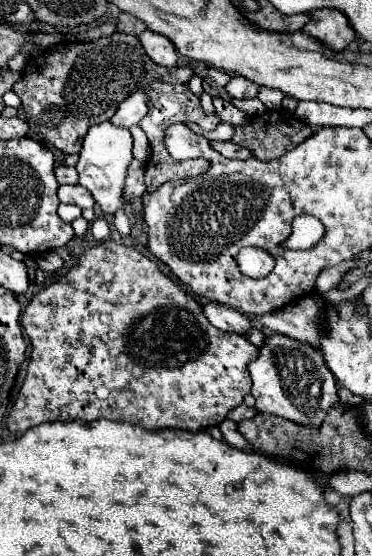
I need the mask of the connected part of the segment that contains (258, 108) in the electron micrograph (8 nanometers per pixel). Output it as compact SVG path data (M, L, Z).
M258 98L251 99L231 99L236 108L243 111L248 116L258 116L266 112L266 107Z

